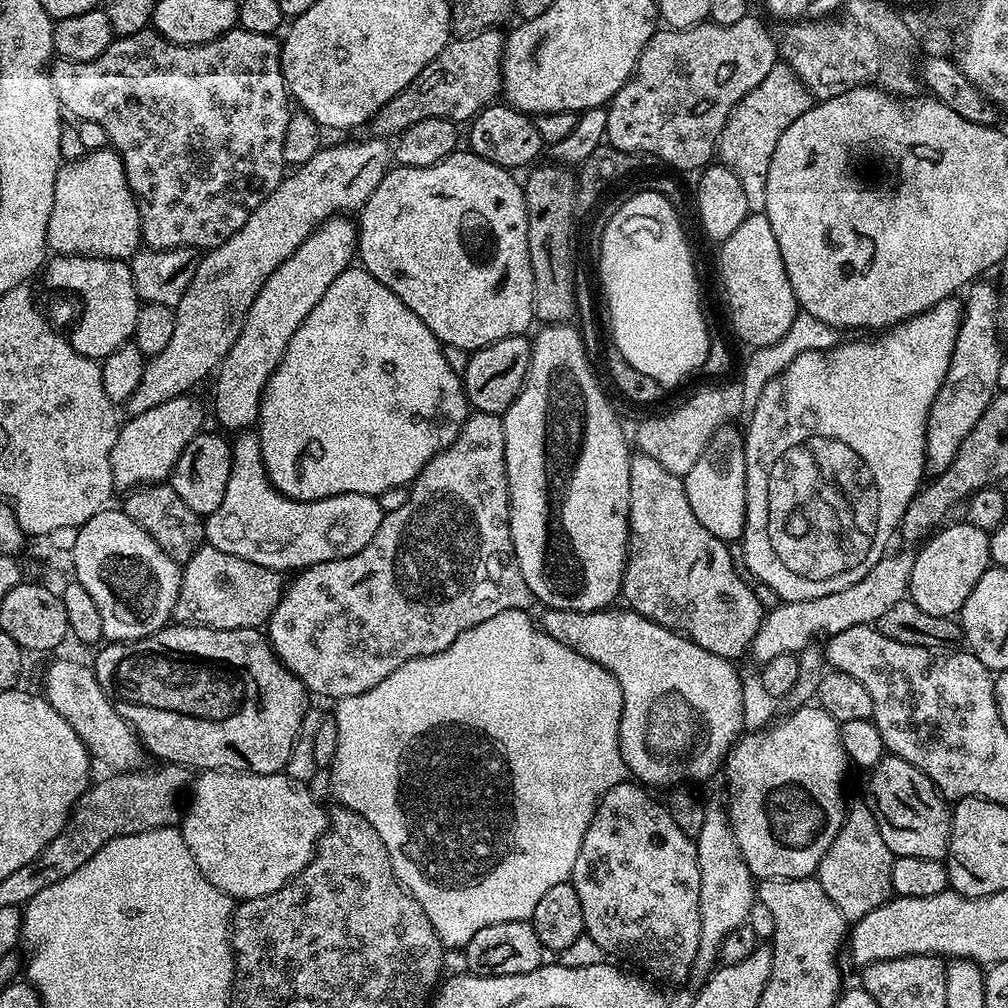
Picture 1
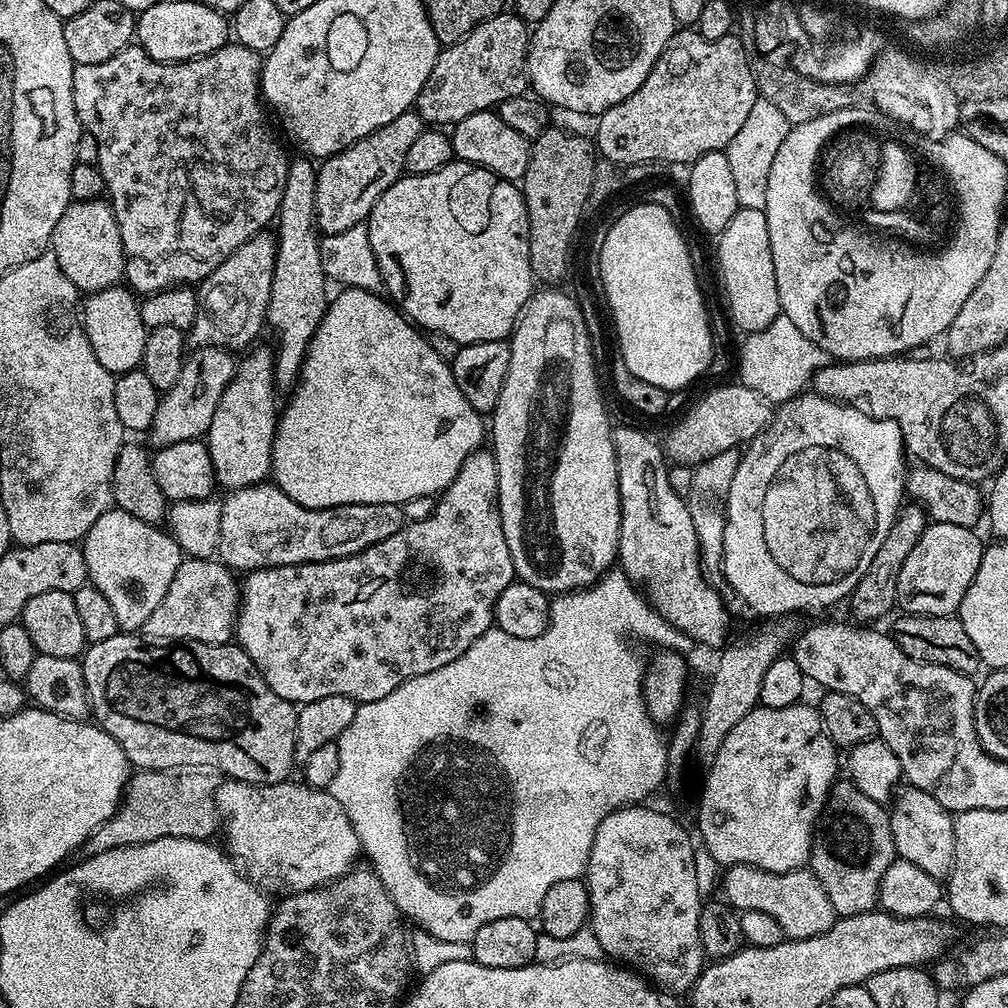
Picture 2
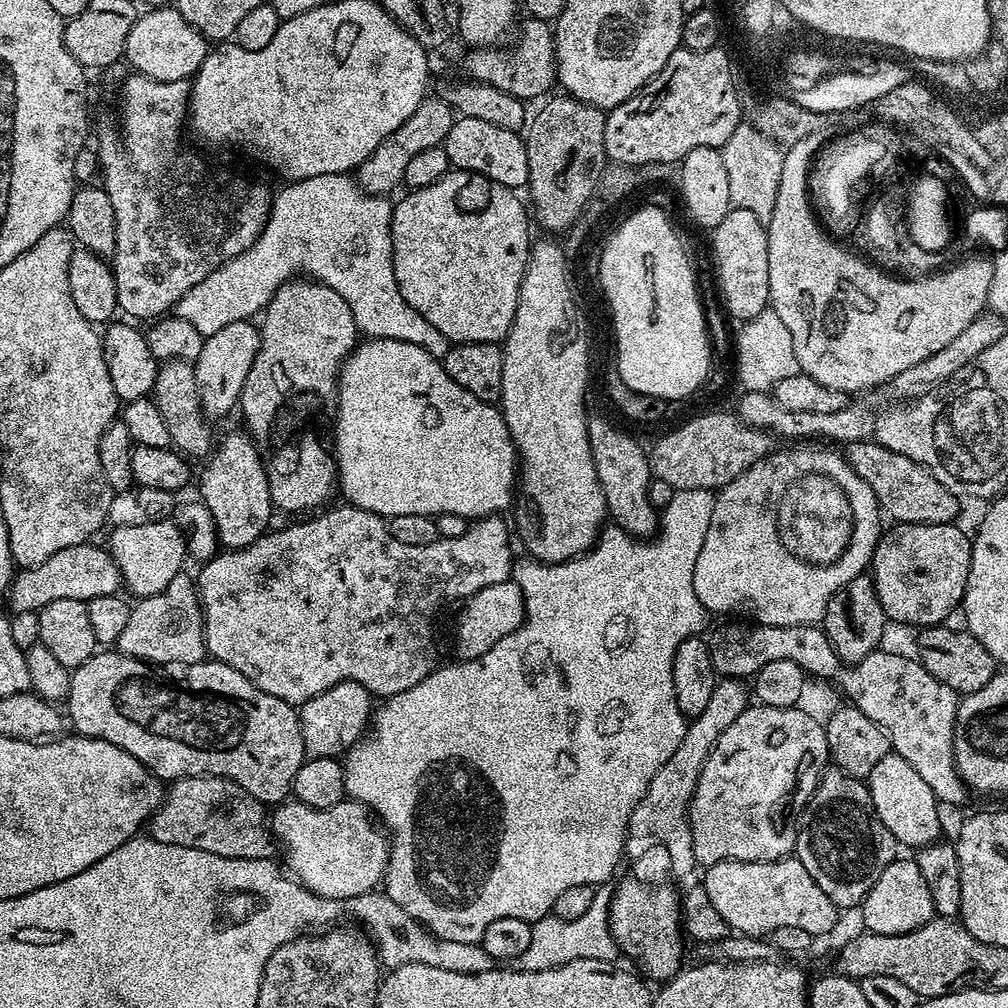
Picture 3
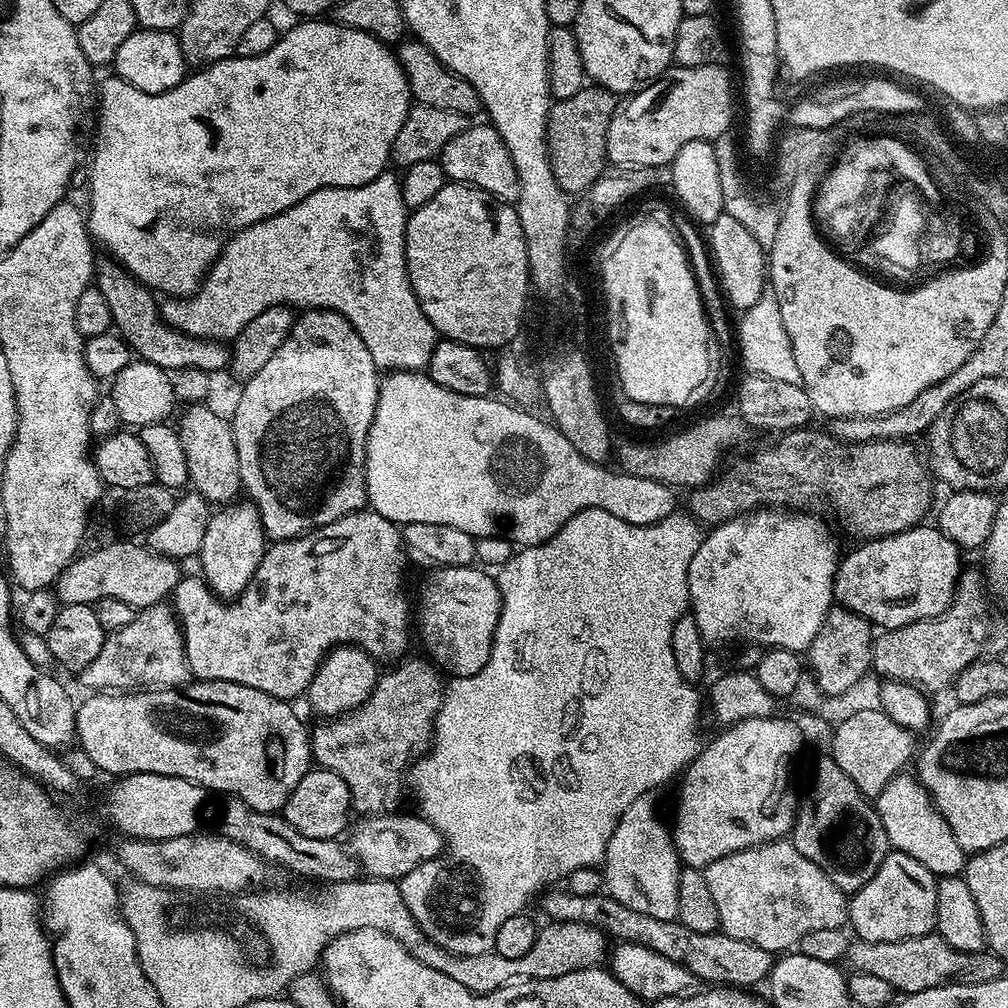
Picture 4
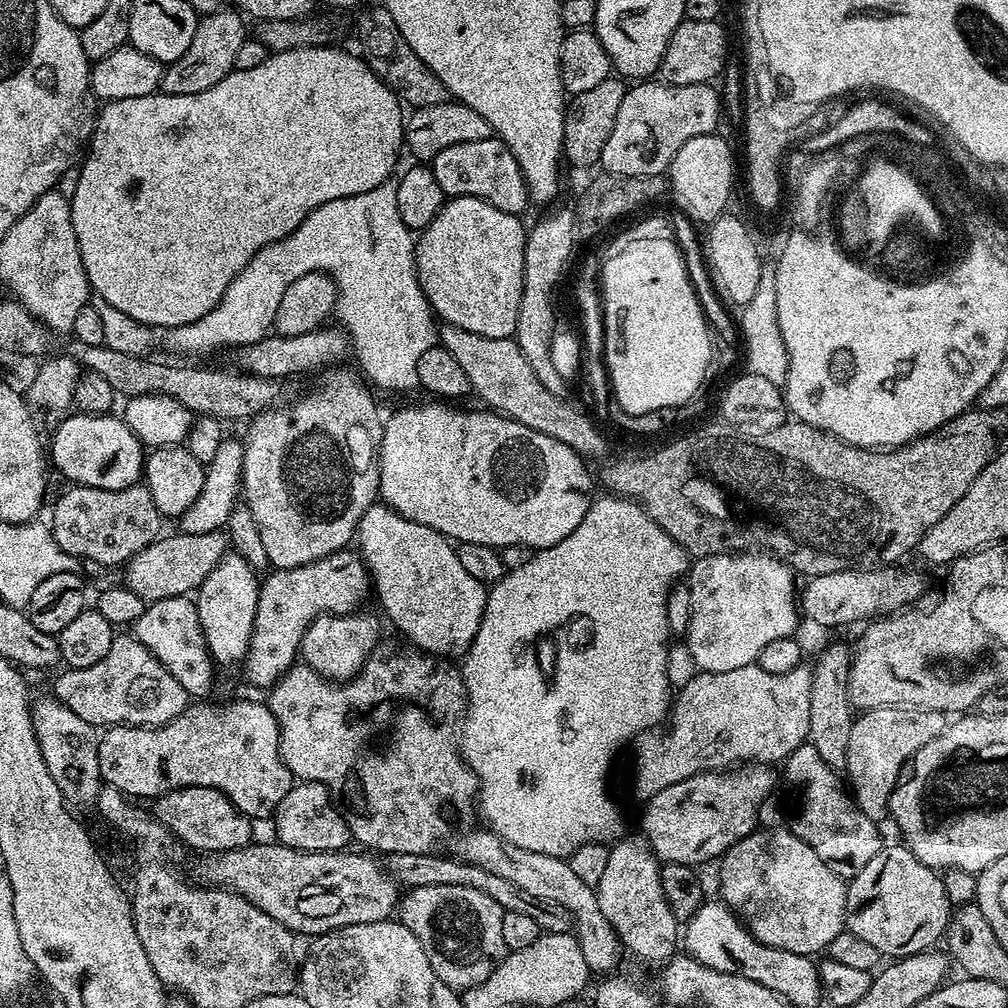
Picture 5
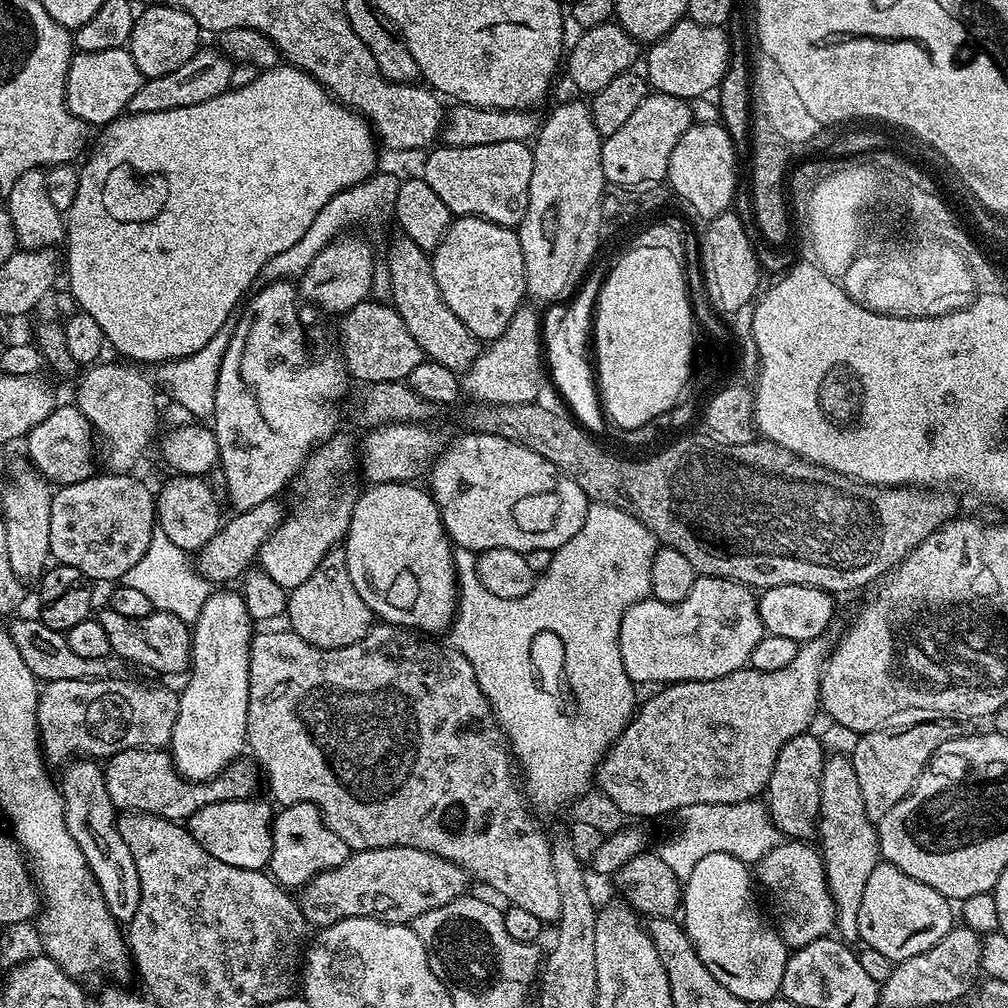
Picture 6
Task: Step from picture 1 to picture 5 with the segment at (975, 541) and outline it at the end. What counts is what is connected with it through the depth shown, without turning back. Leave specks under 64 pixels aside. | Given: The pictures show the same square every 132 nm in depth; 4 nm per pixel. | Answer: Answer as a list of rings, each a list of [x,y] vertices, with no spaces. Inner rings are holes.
[[[877,566],[851,568],[834,574],[813,576],[803,585],[798,596],[798,608],[816,624],[824,628],[836,628],[839,624],[852,624],[855,620],[867,621],[877,614],[895,614],[909,606],[924,592],[924,576],[904,566]]]

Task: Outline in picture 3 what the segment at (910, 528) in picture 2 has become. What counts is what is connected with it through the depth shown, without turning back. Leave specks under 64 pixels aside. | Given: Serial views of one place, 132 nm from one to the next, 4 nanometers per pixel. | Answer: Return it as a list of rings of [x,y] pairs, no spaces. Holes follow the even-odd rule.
[[[868,574],[850,578],[850,582],[842,586],[842,590],[832,595],[822,621],[824,633],[830,638],[838,658],[845,665],[857,664],[859,660],[881,647],[884,624],[886,625],[886,617],[882,610],[882,602],[878,602],[876,584]]]

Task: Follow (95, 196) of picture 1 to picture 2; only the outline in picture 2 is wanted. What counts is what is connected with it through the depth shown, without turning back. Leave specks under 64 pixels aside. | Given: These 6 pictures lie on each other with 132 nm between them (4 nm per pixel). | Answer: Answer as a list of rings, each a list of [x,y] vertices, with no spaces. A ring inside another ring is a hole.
[[[107,199],[75,200],[58,218],[58,226],[54,226],[50,251],[58,258],[58,266],[62,266],[62,274],[70,278],[70,282],[81,293],[91,294],[107,288],[115,288],[124,280],[124,251],[122,250],[122,234],[118,234],[118,222],[112,213],[112,206]]]

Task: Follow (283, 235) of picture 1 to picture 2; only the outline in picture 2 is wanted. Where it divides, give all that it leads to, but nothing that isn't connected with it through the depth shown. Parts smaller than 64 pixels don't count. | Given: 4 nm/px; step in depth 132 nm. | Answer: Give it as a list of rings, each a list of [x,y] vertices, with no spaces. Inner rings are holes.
[[[415,110],[403,112],[398,114],[398,118],[394,118],[394,122],[374,130],[374,134],[354,142],[319,165],[316,174],[316,227],[324,236],[333,236],[342,230],[350,230],[350,226],[364,224],[367,221],[374,202],[378,202],[378,198],[382,198],[382,194],[390,190],[392,183],[405,175],[406,154],[410,150],[410,145],[417,140],[418,134],[424,132],[425,127],[424,119]],[[261,234],[238,246],[238,250],[218,266],[218,270],[200,281],[195,289],[198,314],[190,329],[191,343],[193,340],[196,346],[229,350],[255,345],[256,335],[266,328],[275,265],[276,241],[271,235]]]

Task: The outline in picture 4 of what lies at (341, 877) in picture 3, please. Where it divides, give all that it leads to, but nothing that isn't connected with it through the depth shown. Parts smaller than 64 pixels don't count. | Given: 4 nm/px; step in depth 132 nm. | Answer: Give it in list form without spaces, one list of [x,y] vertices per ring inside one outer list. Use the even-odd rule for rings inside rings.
[[[372,814],[367,817],[368,820],[364,825],[360,828],[360,854],[358,853],[359,859],[364,859],[364,868],[369,877],[372,878],[383,878],[385,880],[396,880],[397,878],[407,877],[409,872],[414,872],[420,864],[423,864],[425,860],[434,860],[437,859],[441,855],[440,851],[445,851],[446,841],[443,836],[441,836],[440,832],[429,823],[428,820],[424,819],[423,816],[419,814],[413,814],[413,816],[396,816],[397,814]]]

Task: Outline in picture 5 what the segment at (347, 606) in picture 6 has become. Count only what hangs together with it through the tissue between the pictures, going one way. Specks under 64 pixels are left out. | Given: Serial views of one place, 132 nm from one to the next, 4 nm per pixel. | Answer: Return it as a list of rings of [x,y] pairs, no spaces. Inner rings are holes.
[[[365,610],[319,616],[306,630],[300,643],[303,663],[311,666],[325,680],[351,680],[368,661],[368,656],[381,643],[380,624]]]

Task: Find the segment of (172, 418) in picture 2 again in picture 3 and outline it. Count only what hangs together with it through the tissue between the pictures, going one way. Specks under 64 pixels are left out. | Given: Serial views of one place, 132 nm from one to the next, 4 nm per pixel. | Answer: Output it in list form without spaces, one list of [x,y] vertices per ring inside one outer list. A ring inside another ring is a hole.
[[[251,319],[230,322],[230,326],[222,326],[218,334],[210,334],[204,337],[202,354],[194,361],[196,366],[196,377],[198,378],[198,394],[200,405],[204,415],[209,418],[224,416],[228,411],[235,409],[240,402],[242,386],[246,386],[246,374],[250,374],[250,366],[254,366],[254,358],[260,349],[260,329]]]

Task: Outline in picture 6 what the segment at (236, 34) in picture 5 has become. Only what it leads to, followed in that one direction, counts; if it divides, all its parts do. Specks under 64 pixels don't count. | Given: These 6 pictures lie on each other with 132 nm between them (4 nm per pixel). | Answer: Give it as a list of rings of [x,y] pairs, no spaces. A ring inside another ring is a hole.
[[[215,47],[207,48],[195,52],[190,62],[182,62],[178,70],[145,79],[138,86],[134,98],[130,98],[127,111],[133,113],[174,110],[178,106],[194,106],[198,102],[210,102],[210,98],[218,98],[218,94],[229,91],[232,88],[230,82],[230,74],[234,67],[232,61]]]

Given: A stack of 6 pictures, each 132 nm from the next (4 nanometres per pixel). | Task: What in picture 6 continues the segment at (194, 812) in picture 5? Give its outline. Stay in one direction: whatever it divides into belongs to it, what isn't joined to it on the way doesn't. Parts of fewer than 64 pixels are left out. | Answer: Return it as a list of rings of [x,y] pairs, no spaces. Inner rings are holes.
[[[259,799],[227,800],[214,802],[210,806],[202,806],[193,816],[188,817],[186,827],[192,837],[203,846],[207,852],[214,854],[214,858],[226,862],[226,866],[242,866],[242,870],[264,870],[272,862],[272,818],[273,809],[259,804]]]

